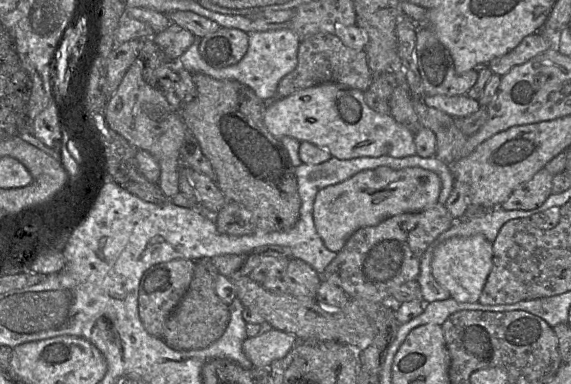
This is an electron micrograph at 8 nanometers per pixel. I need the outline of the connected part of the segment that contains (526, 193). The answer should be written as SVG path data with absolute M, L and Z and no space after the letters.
M546 168L540 169L531 180L514 190L501 208L507 211L533 210L541 206L552 193L552 177Z

